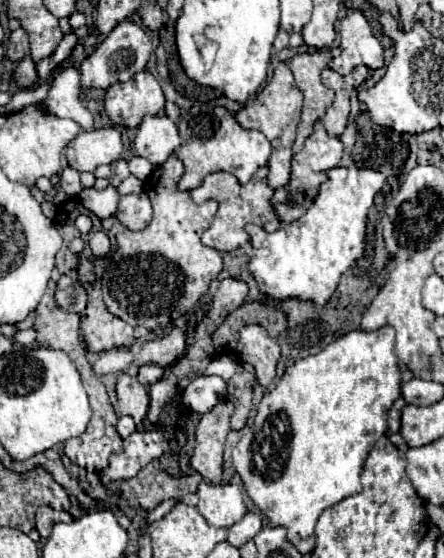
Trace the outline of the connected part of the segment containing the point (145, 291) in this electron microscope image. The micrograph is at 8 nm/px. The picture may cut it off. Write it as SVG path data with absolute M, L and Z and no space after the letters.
M172 154L164 166L154 168L144 180L144 190L154 206L154 218L144 230L126 230L114 216L102 220L102 228L114 240L110 266L106 266L102 274L104 304L110 314L130 326L144 326L150 332L156 332L186 314L222 270L220 252L206 248L200 242L202 232L210 226L218 210L218 202L210 200L196 204L190 198L190 192L180 192L176 184L182 174L184 166Z

